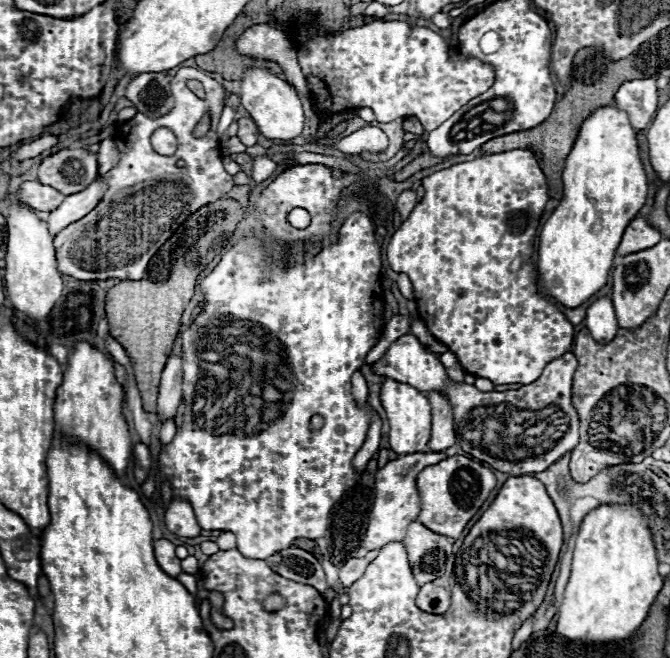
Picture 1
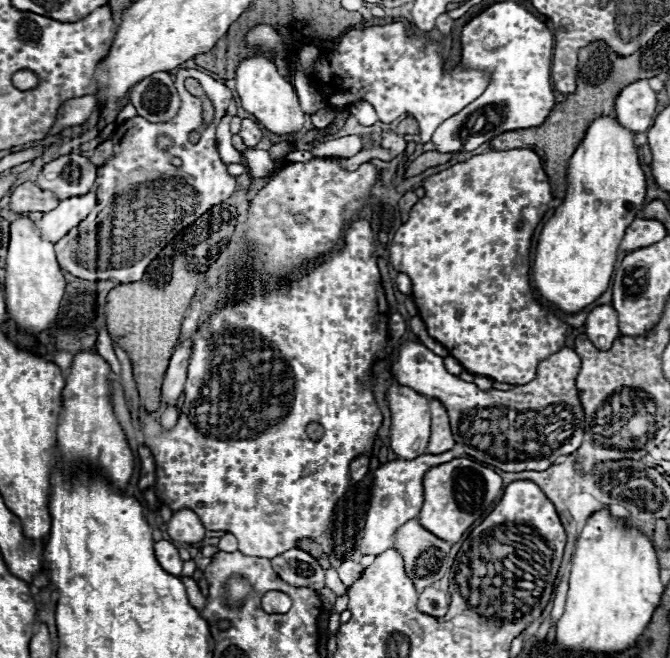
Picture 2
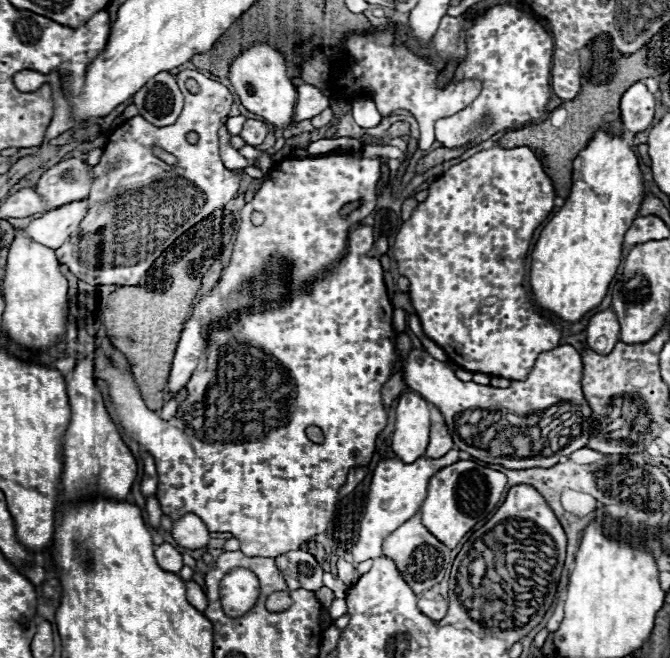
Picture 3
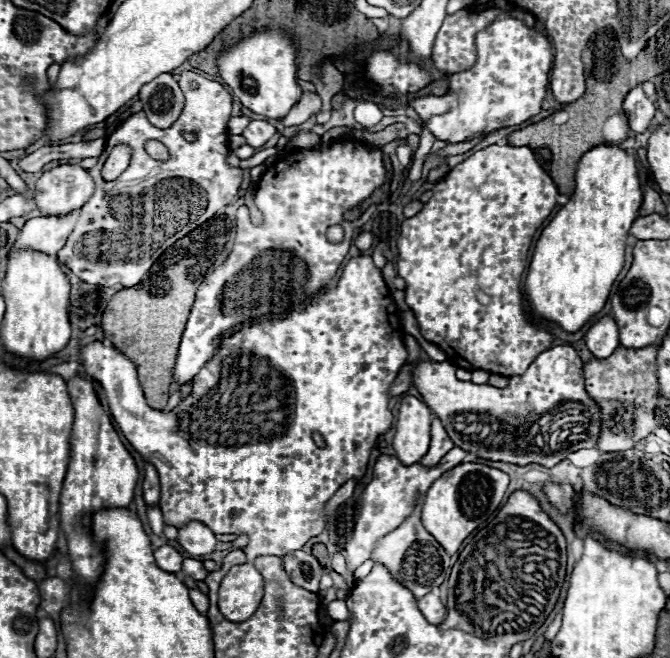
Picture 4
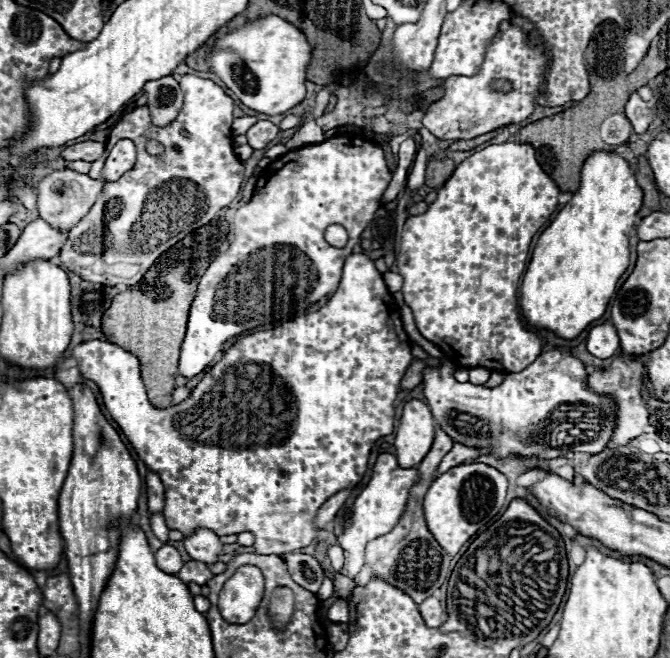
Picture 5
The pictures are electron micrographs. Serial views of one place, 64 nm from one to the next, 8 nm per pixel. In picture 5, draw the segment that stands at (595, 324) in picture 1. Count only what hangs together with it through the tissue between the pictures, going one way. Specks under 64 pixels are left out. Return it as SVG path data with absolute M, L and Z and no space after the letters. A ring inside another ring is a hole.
M604 322L600 326L594 326L588 334L588 340L586 340L586 346L588 346L588 352L600 360L606 360L606 358L612 358L620 344L618 344L618 334L614 330L614 326L610 322Z

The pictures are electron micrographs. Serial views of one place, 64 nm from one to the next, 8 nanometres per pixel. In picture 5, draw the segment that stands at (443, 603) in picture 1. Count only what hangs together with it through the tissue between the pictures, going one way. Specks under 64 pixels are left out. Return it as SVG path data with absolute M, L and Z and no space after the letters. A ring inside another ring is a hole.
M434 596L426 598L418 608L420 608L420 614L422 614L422 618L426 620L426 624L432 626L432 628L442 626L442 624L446 622L446 618L448 618L448 614L442 610L440 602L438 602Z

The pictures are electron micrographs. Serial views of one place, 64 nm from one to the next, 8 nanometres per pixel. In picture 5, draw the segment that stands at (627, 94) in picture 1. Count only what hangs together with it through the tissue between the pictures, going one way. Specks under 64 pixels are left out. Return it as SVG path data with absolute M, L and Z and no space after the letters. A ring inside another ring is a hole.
M634 92L626 104L626 116L634 128L636 134L644 134L652 122L652 108L644 100L638 98L638 92Z

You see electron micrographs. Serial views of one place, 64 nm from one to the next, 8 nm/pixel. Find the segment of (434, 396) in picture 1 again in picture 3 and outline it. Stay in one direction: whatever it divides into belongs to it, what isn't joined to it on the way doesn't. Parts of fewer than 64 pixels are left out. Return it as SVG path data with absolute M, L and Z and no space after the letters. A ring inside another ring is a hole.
M430 405L430 420L430 444L428 444L424 456L428 456L428 458L440 458L440 456L444 456L448 450L454 448L454 442L452 442L452 438L450 438L450 434L448 434L448 428L446 428L446 424L444 424L442 414L432 405Z

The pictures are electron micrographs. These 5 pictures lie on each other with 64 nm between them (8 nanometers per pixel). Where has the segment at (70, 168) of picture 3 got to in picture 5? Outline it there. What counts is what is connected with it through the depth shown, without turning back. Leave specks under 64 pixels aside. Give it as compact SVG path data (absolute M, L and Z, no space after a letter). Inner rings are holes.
M54 170L46 178L42 178L36 186L38 190L38 212L40 218L44 218L50 226L56 226L56 230L64 230L66 234L88 214L90 206L96 202L96 198L102 192L102 182L90 178L88 174L78 174L74 170Z

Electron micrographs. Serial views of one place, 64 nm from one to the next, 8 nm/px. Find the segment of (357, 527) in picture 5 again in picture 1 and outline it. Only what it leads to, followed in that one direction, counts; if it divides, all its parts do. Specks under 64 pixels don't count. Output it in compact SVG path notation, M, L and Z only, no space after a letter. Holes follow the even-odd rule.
M416 452L408 456L400 456L398 460L388 462L384 468L376 472L376 498L368 516L368 528L362 546L366 550L380 550L388 542L400 542L406 534L406 528L410 522L414 522L420 514L420 498L418 498L418 486L416 486L416 474L424 470L426 466L432 466L436 462L442 462L448 458L446 452Z

